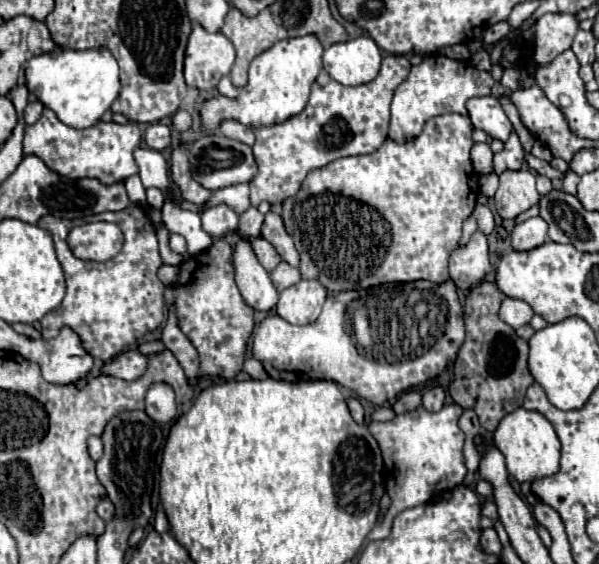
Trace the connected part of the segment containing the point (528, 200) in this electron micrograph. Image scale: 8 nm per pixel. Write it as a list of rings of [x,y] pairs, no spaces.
[[[529,170],[503,172],[499,176],[499,190],[495,194],[495,208],[501,218],[517,218],[539,202],[535,190],[535,174]]]

